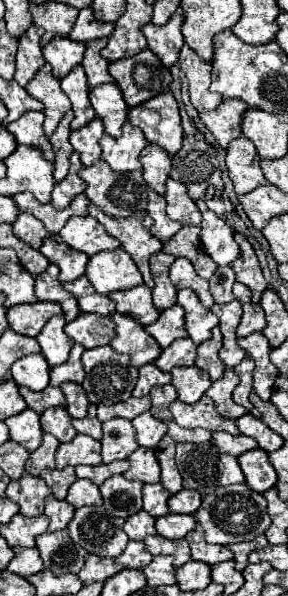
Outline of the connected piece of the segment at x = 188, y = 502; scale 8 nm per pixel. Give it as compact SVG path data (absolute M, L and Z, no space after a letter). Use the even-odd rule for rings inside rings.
M181 490L169 498L169 510L177 514L195 514L201 506L201 494L197 490Z

